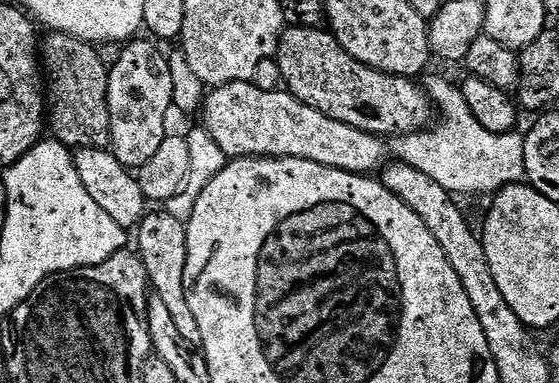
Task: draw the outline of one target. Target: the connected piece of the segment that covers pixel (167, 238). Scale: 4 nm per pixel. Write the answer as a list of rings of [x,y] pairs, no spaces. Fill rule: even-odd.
[[[160,211],[160,213],[149,212],[140,222],[136,235],[134,241],[140,244],[138,252],[142,263],[146,267],[151,292],[158,299],[165,301],[166,307],[170,310],[170,315],[174,319],[175,326],[182,334],[182,339],[189,343],[199,342],[198,322],[194,319],[194,314],[191,313],[190,303],[188,302],[188,285],[186,284],[186,278],[189,276],[186,271],[188,231],[185,222],[174,219],[174,215],[170,215],[166,211]]]

